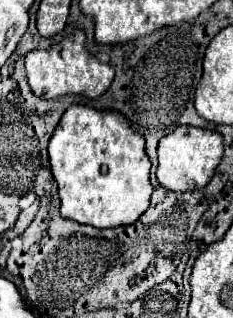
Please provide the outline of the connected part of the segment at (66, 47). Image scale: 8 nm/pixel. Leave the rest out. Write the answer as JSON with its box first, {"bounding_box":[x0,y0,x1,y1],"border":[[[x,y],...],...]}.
{"bounding_box":[24,32,114,100],"border":[[[74,32],[72,36],[64,38],[60,44],[48,50],[30,52],[24,64],[26,64],[26,76],[32,92],[48,100],[56,100],[62,96],[84,96],[96,100],[108,90],[114,78],[114,70],[108,64],[100,62],[98,58],[86,52],[86,36],[82,32]]]}

